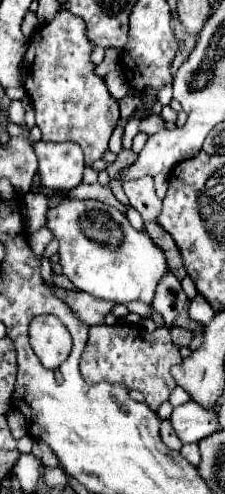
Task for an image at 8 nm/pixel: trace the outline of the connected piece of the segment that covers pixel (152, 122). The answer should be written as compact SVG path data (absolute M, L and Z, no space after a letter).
M157 114L149 116L147 120L143 120L143 122L139 124L139 130L141 130L141 132L147 132L147 134L155 134L155 132L161 130L161 128L165 128L165 122L163 122Z

